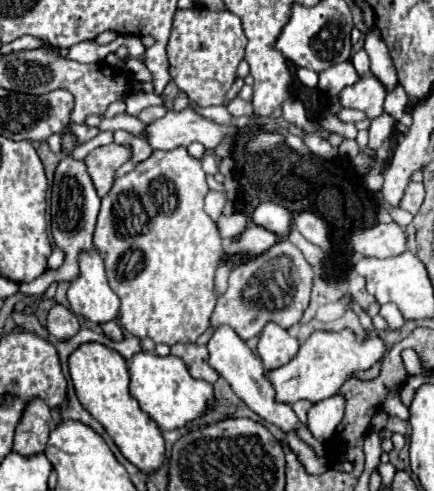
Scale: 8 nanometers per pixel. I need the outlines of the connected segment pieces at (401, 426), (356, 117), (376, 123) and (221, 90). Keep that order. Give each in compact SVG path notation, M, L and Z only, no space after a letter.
M390 416L388 418L388 422L386 422L386 430L390 430L390 432L400 432L400 434L406 434L408 432L408 420L402 420L402 418L398 418L398 416Z
M340 108L338 114L336 114L336 118L338 118L340 122L360 122L360 120L364 120L366 116L364 116L364 112L354 110L354 108Z
M386 112L380 114L378 118L370 120L370 142L368 142L368 146L374 148L374 150L380 148L382 142L392 134L394 124L396 124L396 120Z
M204 6L176 10L172 22L172 34L166 44L170 76L180 90L184 90L198 106L222 104L226 92L230 90L236 68L244 58L246 36L242 32L242 22L236 14L212 12Z

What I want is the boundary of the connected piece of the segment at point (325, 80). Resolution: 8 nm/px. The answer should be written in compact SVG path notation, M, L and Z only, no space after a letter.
M342 62L336 64L324 72L320 72L320 82L318 88L328 92L330 96L338 96L346 86L356 84L356 80L360 80L362 76L354 70L352 62Z

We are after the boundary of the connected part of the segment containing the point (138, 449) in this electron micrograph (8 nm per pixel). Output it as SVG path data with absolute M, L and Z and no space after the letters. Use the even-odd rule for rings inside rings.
M100 342L80 344L68 358L70 376L74 382L80 404L106 428L120 452L142 472L154 472L164 460L164 438L158 424L140 410L138 402L128 392L128 366L126 360L112 348Z

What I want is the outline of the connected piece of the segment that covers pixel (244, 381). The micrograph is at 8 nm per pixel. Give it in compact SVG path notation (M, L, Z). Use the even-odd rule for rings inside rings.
M228 326L216 328L216 332L212 334L212 338L210 338L210 342L208 342L208 352L210 352L210 358L208 358L210 366L212 366L222 378L228 380L228 384L232 386L232 390L242 398L242 402L246 402L246 406L248 406L250 410L254 410L254 412L256 412L260 418L264 418L266 422L276 424L276 426L282 428L284 432L290 432L292 428L296 428L296 430L298 430L298 436L300 436L304 442L308 442L308 444L316 450L318 456L324 456L324 454L326 454L324 444L318 442L318 440L310 434L310 430L298 422L298 418L296 418L296 414L292 412L292 408L290 408L288 404L280 404L280 402L274 400L274 388L272 388L272 384L266 380L266 376L264 376L262 360L256 360L254 352L246 346L244 340L240 340L240 336L236 336L236 332L232 332L232 328L228 328Z

